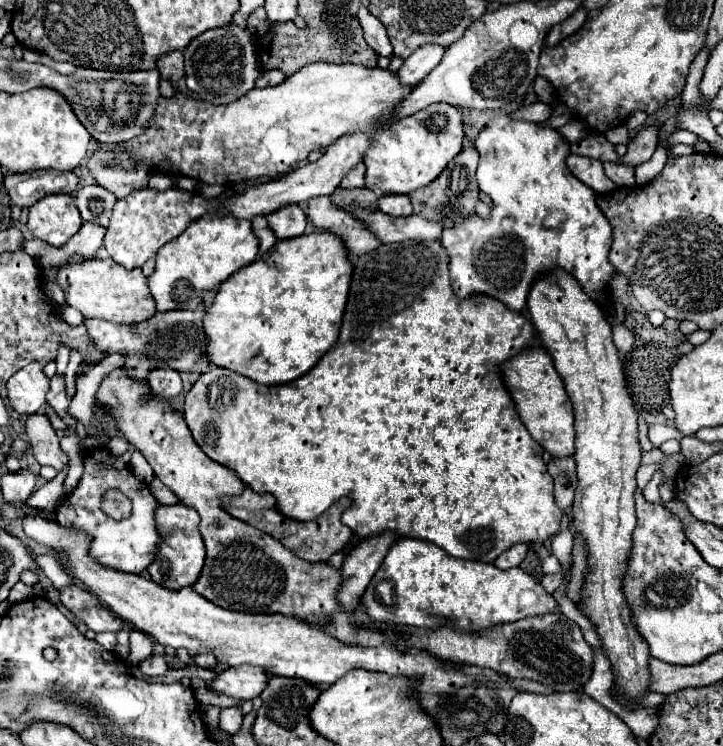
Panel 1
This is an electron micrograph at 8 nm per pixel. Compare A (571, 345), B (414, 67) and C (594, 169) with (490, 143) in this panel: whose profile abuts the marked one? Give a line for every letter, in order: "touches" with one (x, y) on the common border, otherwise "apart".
A: touches (570, 276)
B: apart
C: touches (576, 177)

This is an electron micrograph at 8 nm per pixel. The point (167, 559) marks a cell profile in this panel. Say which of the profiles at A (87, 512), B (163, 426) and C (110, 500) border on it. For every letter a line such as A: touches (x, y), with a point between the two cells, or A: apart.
A: touches (160, 536)
B: touches (200, 536)
C: apart

